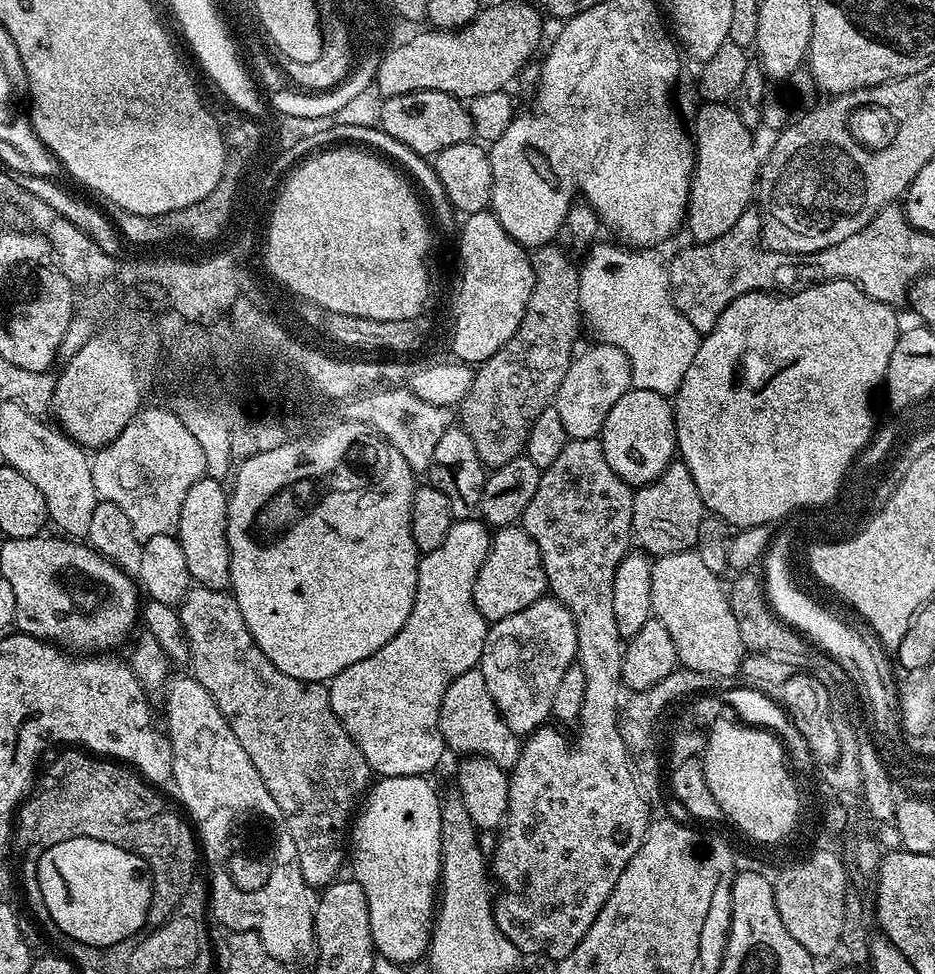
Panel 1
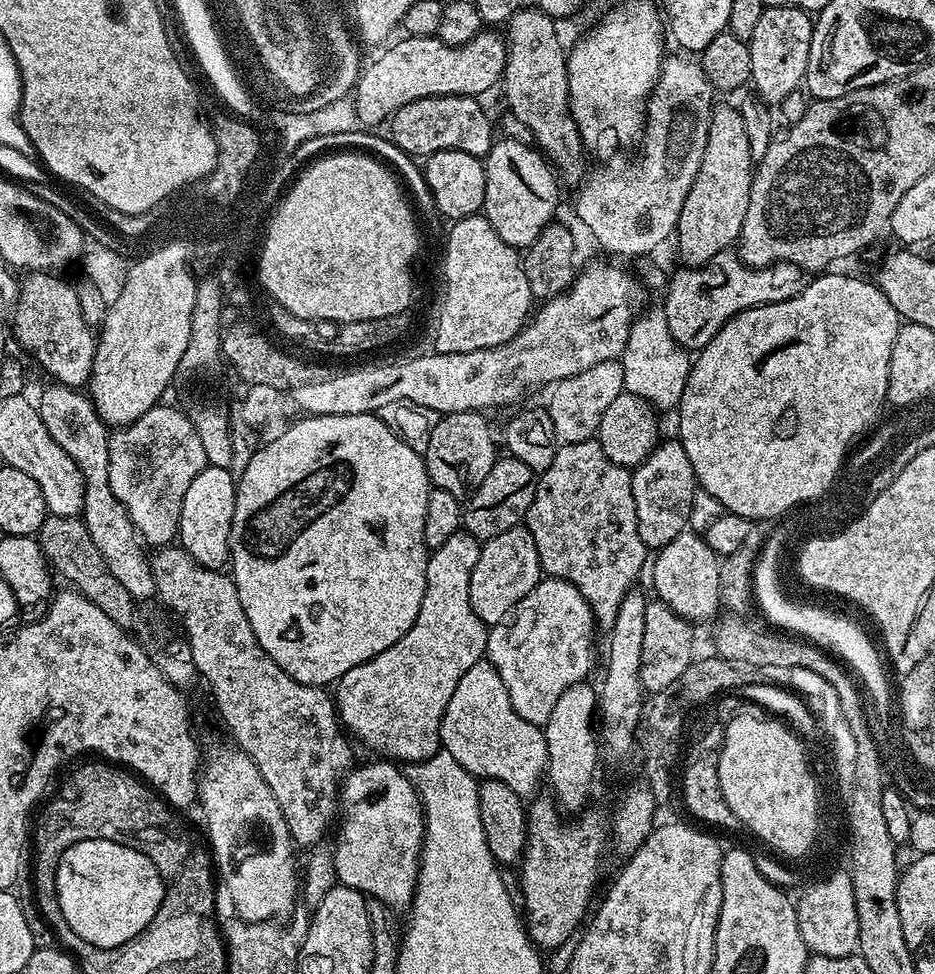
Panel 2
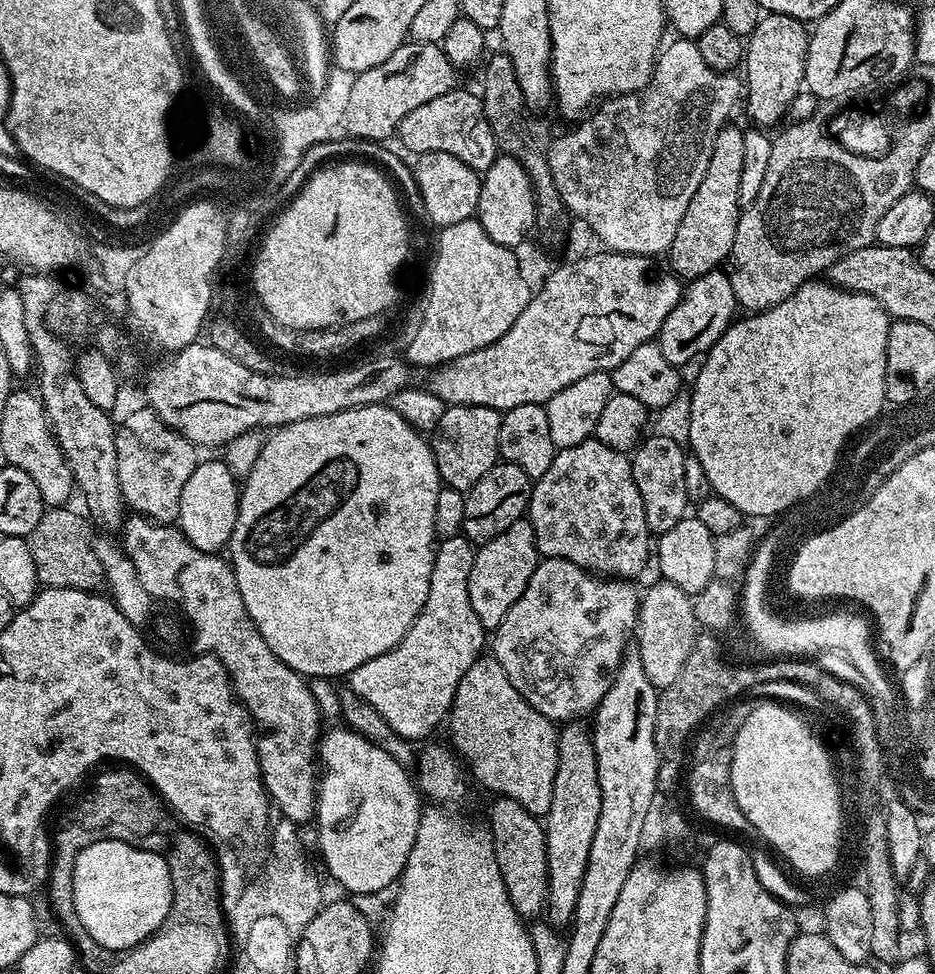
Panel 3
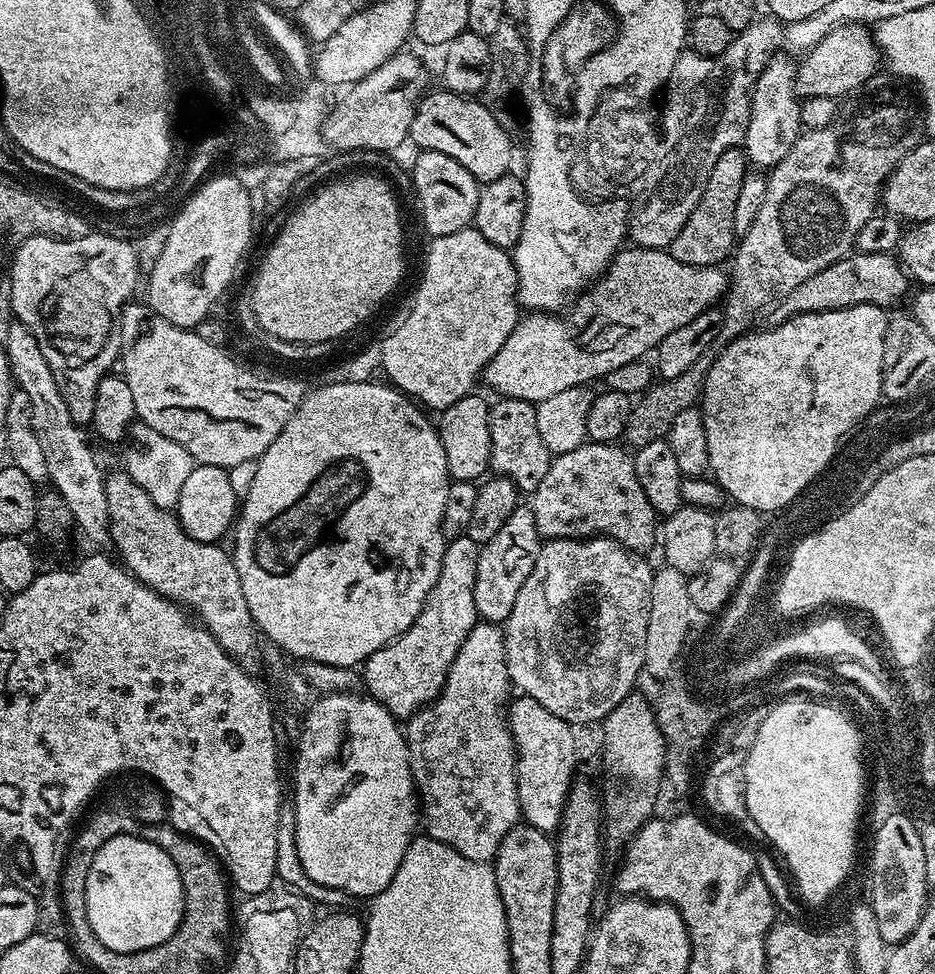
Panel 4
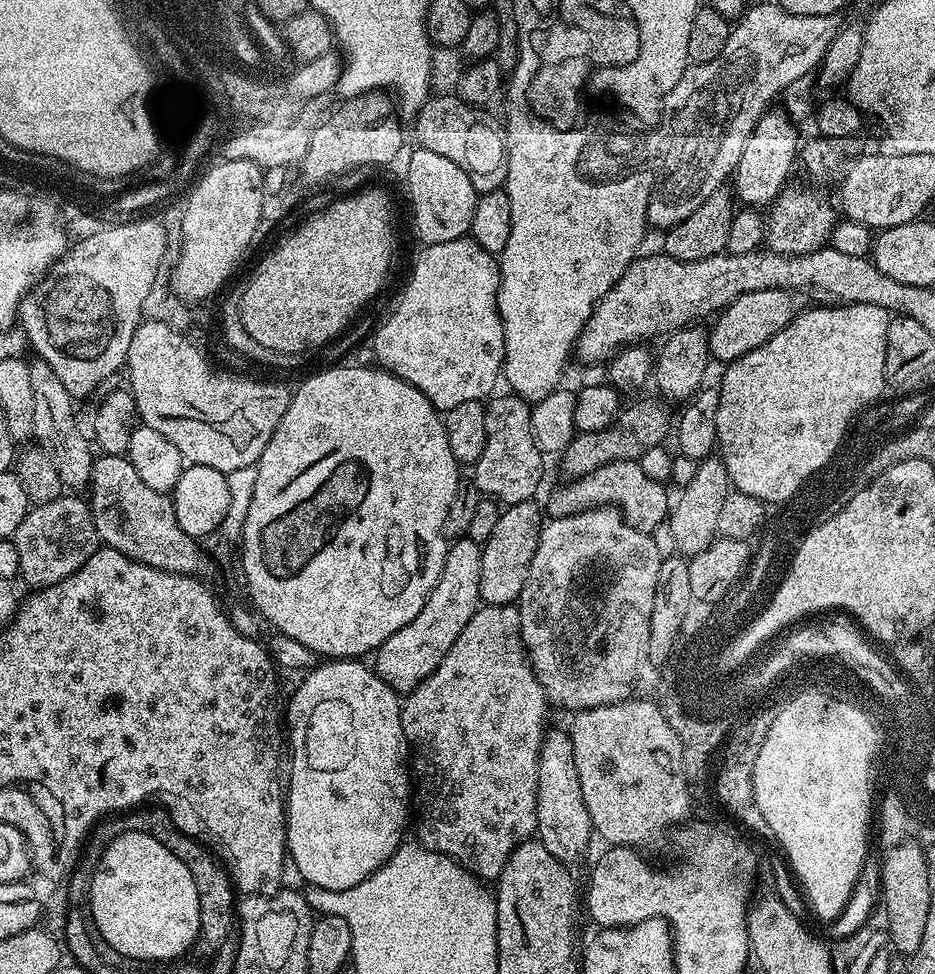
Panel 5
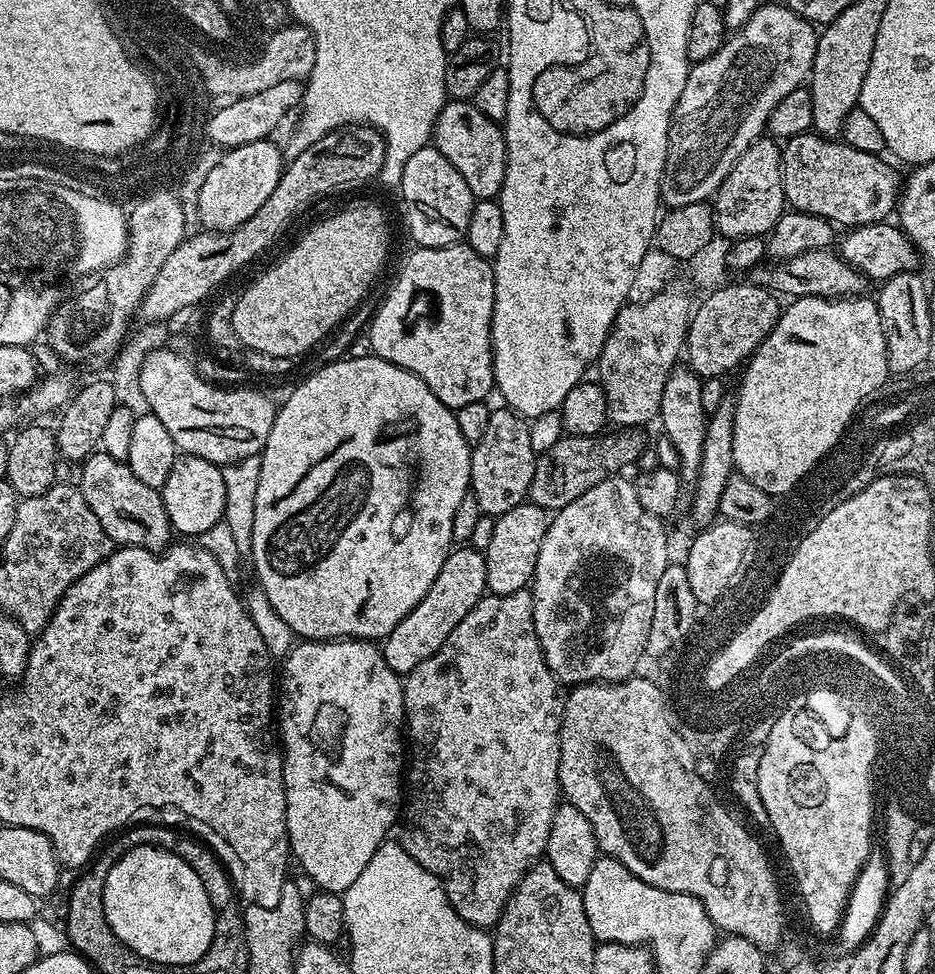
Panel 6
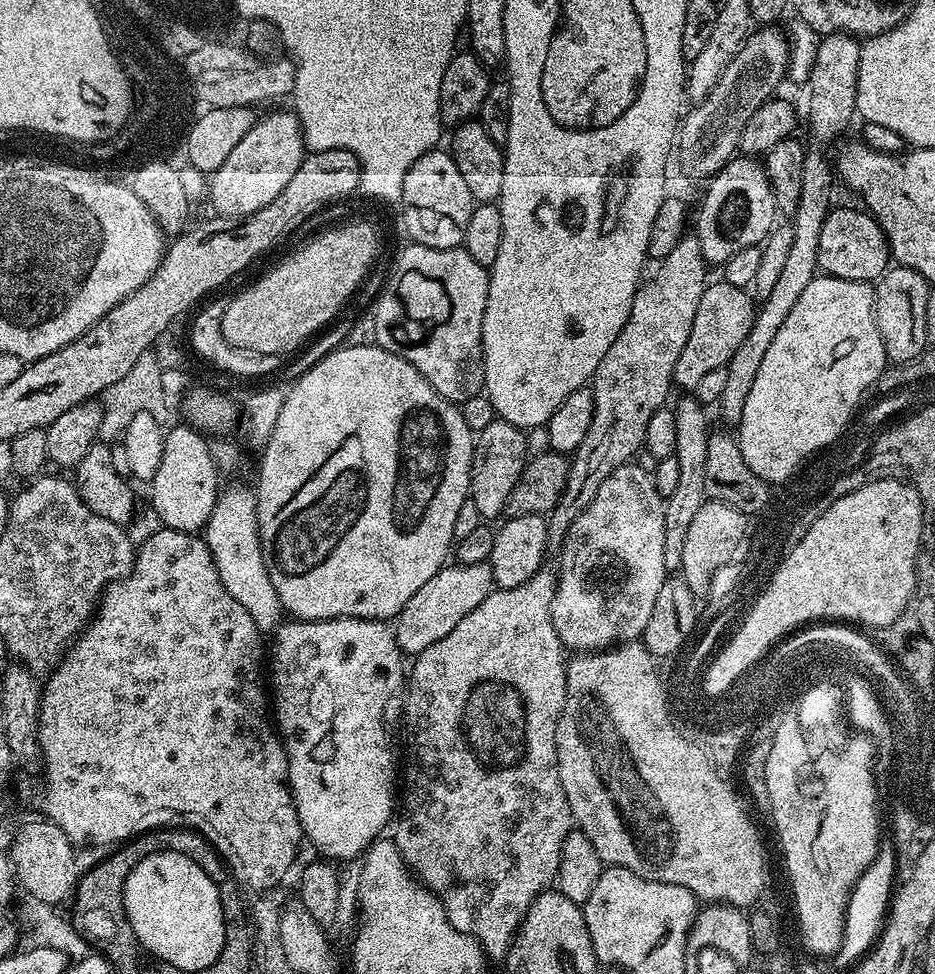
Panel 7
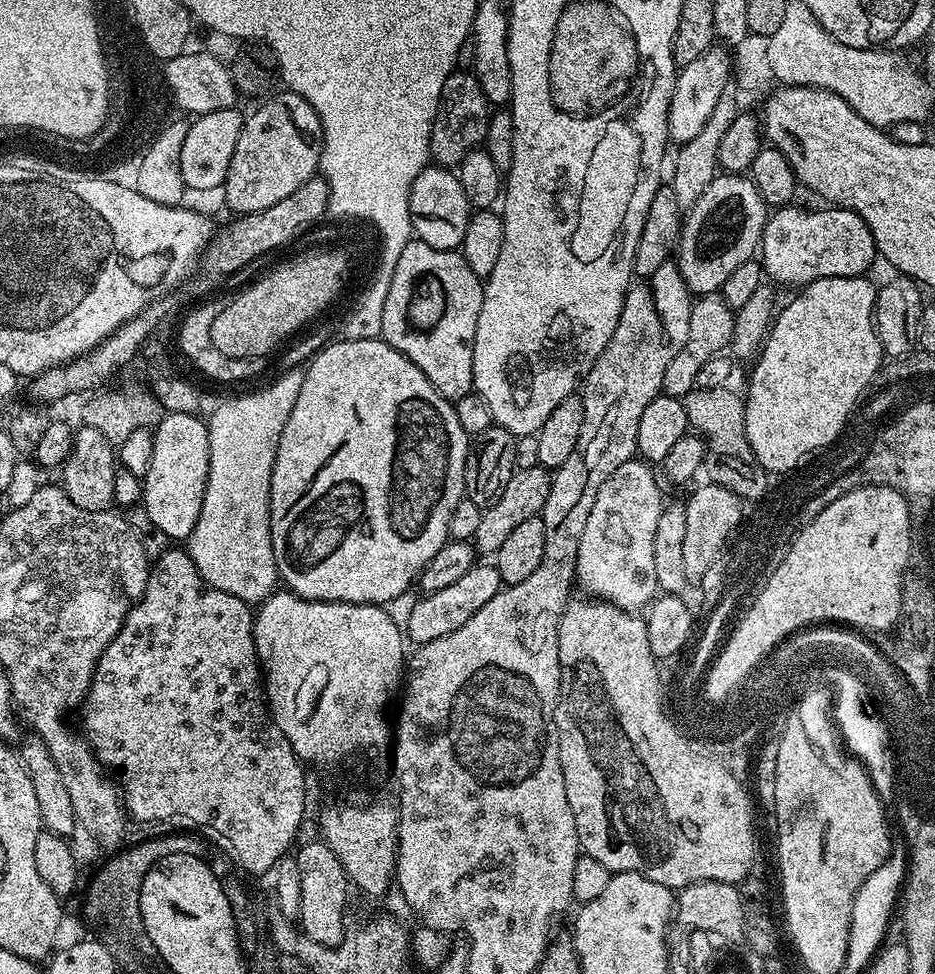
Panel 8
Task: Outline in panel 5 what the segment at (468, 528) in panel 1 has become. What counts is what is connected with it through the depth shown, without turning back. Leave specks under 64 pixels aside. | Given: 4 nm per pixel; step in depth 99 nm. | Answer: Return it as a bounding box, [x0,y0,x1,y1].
[374,538,482,694]

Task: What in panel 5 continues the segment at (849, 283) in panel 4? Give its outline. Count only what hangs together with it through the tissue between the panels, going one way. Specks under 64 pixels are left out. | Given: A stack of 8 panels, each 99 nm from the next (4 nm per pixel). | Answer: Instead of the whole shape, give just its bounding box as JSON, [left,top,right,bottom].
[707,288,810,362]

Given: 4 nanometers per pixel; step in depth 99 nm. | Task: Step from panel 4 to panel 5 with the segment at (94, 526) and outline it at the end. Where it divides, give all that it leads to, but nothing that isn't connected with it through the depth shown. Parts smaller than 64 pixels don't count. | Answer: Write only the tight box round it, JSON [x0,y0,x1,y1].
[29,358,94,490]

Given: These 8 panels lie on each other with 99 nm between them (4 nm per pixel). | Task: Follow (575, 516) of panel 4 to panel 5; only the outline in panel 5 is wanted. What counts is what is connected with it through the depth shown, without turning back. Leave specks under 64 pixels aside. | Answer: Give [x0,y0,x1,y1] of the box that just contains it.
[548,460,670,534]

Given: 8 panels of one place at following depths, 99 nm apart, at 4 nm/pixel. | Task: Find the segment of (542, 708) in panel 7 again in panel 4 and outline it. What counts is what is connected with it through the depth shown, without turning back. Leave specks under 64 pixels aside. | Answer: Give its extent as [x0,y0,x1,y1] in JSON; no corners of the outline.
[402,622,522,862]

